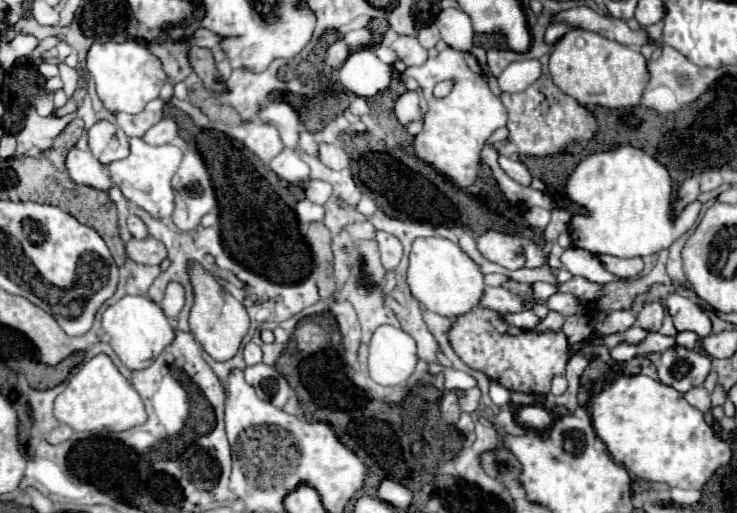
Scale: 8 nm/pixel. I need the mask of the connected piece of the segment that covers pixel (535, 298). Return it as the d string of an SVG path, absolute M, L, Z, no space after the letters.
M538 282L538 284L532 284L532 294L530 294L530 300L534 304L540 304L544 302L548 296L552 296L556 290L552 284L546 284L546 282Z

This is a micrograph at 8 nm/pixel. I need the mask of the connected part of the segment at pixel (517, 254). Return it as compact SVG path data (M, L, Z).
M488 230L486 234L476 238L476 246L486 260L500 264L508 270L516 270L516 268L524 266L526 258L524 258L520 240L514 236Z

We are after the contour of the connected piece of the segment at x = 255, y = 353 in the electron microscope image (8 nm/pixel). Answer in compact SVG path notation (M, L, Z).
M248 342L248 344L244 346L244 360L246 360L248 366L250 366L250 364L258 364L258 362L262 360L262 350L260 350L260 346L256 346L254 342Z

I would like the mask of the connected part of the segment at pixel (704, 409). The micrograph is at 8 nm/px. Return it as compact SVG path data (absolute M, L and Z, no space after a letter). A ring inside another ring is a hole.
M700 386L700 388L694 388L690 392L684 394L684 400L694 406L696 410L700 410L702 414L708 414L712 410L712 404L710 404L710 394Z

